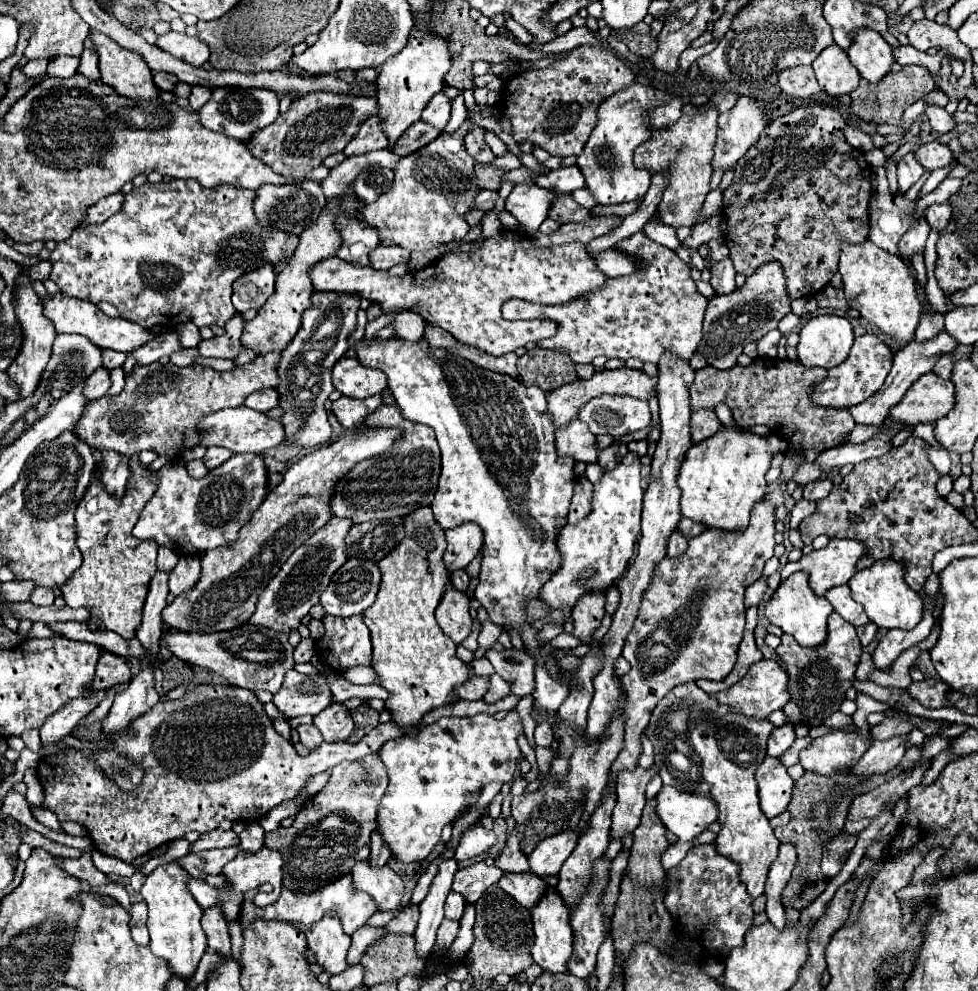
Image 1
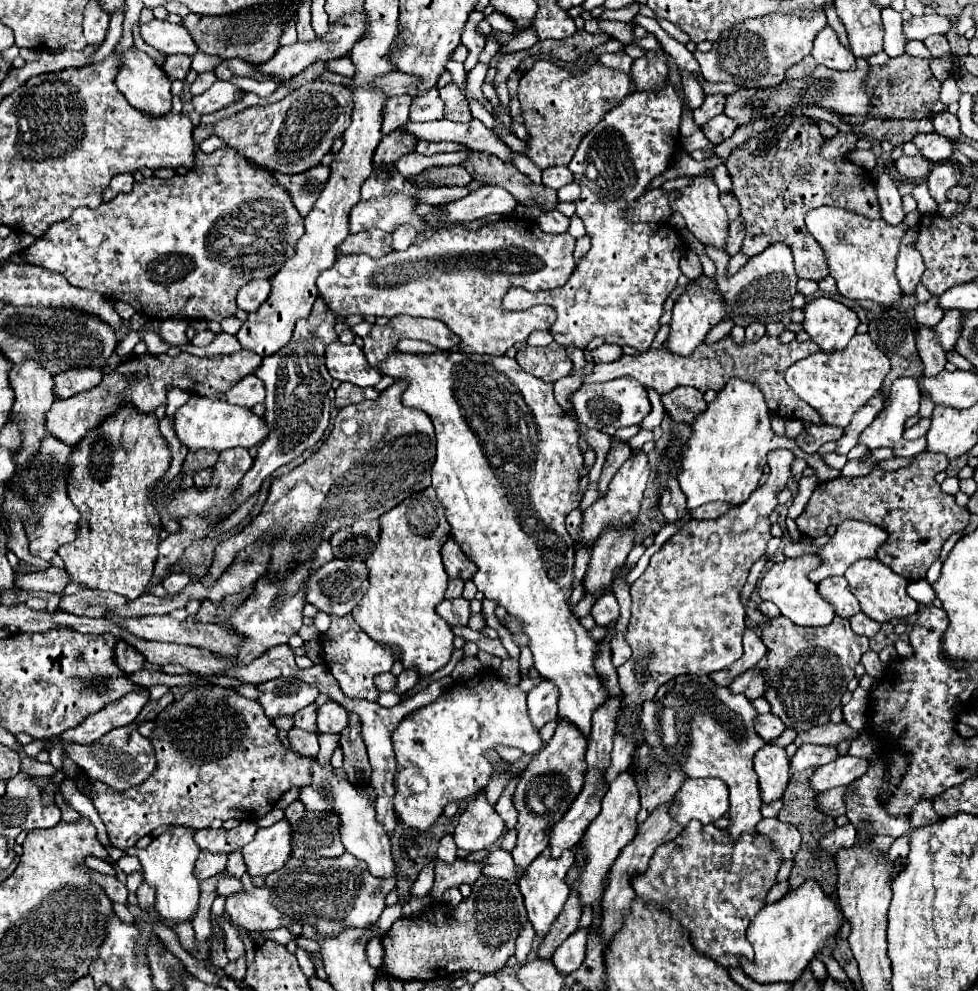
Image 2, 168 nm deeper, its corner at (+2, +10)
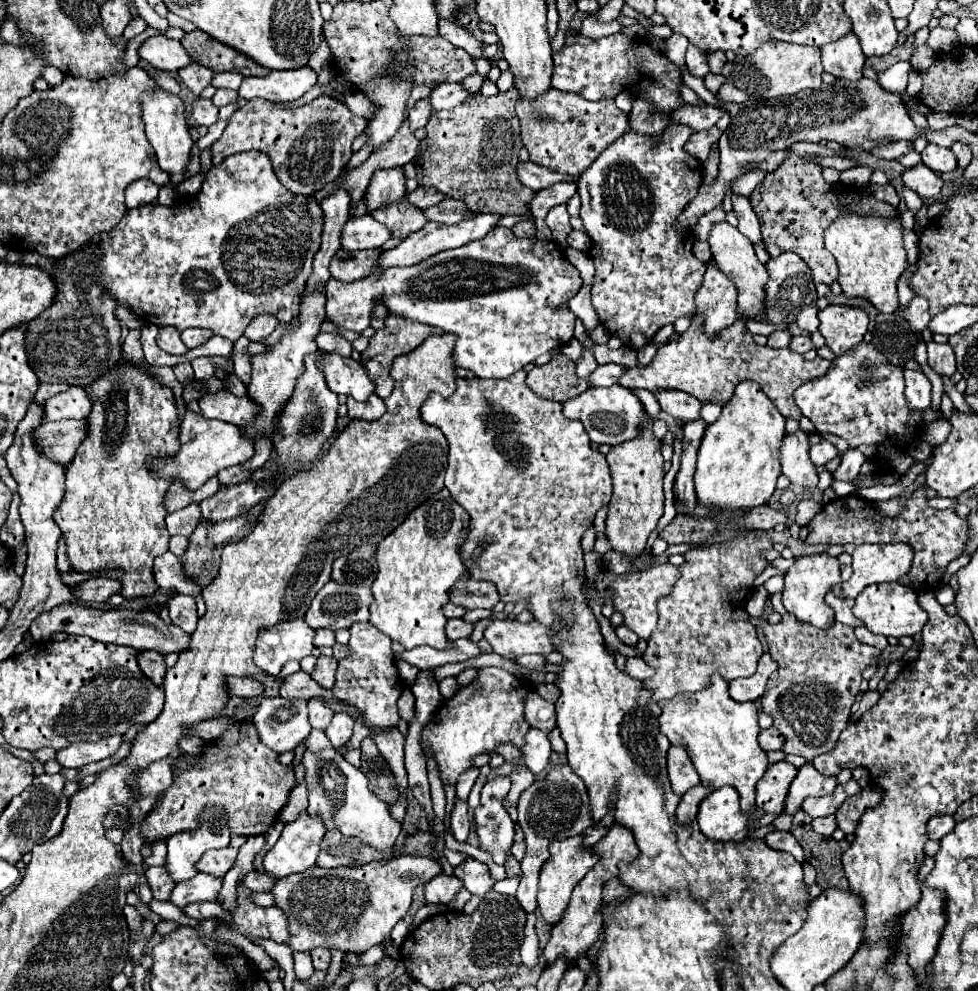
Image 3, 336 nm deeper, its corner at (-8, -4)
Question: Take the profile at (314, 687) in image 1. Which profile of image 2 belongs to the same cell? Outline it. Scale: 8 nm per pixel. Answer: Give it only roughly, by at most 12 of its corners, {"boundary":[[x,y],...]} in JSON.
{"boundary":[[299,679],[259,685],[267,717],[293,715],[311,705],[319,689]]}

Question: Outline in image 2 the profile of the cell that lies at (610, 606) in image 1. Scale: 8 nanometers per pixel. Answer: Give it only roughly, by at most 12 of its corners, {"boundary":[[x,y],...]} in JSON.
{"boundary":[[613,593],[601,595],[591,609],[597,625],[619,617]]}

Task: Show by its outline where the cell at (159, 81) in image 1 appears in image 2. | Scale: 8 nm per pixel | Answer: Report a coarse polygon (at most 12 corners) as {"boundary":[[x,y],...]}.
{"boundary":[[167,55],[161,67],[169,79],[185,79],[187,55]]}

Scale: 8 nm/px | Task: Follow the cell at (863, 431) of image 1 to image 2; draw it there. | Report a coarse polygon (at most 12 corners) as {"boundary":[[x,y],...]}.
{"boundary":[[809,425],[797,437],[805,453],[817,453],[827,441],[839,441],[843,427]]}

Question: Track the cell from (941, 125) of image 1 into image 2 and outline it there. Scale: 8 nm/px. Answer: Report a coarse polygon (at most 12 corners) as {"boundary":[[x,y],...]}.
{"boundary":[[935,113],[935,131],[943,137],[959,139],[957,115]]}

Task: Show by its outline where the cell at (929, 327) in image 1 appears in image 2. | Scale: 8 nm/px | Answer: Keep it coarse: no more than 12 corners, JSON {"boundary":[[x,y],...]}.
{"boundary":[[919,325],[915,341],[925,365],[937,375],[947,363],[933,327]]}

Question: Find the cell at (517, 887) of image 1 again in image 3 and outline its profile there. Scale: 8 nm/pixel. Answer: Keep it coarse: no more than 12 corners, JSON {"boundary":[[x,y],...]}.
{"boundary":[[467,857],[453,875],[483,897],[493,887],[487,865]]}

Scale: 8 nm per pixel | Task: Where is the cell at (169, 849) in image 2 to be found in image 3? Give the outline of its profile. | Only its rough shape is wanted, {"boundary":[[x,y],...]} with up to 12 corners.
{"boundary":[[207,807],[195,831],[167,839],[175,881],[197,875],[207,849],[229,845],[227,813]]}

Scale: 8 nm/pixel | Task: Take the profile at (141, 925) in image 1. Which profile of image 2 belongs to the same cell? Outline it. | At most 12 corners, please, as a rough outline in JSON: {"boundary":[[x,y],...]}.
{"boundary":[[149,885],[137,889],[137,901],[141,909],[153,905],[153,889]]}

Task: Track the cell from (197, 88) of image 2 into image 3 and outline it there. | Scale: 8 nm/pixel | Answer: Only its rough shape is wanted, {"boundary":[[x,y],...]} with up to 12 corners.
{"boundary":[[219,89],[213,97],[217,107],[235,103],[237,91]]}

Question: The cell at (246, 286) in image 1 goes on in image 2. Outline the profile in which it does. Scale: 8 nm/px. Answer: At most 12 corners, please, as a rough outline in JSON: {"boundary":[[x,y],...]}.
{"boundary":[[271,277],[249,281],[237,293],[237,307],[257,311],[269,297]]}

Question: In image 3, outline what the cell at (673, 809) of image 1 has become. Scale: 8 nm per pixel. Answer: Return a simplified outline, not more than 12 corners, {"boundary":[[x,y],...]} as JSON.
{"boundary":[[735,787],[701,803],[697,823],[713,841],[743,841],[763,815],[745,815]]}

